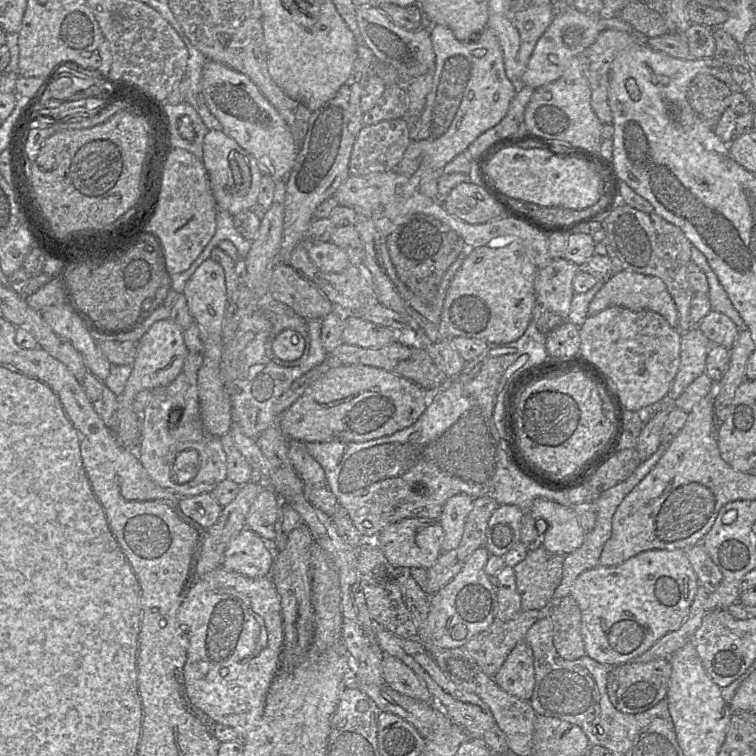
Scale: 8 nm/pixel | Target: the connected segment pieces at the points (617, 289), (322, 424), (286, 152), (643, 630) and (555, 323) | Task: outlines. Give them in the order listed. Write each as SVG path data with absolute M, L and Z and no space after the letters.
M622 270L613 275L596 293L588 307L588 317L608 307L624 307L631 311L653 311L660 314L668 324L678 330L679 314L665 283L658 277Z
M334 365L279 416L277 425L289 440L364 442L388 436L409 427L425 411L428 402L428 393L402 376L368 365Z
M207 60L202 69L201 89L208 109L221 123L223 132L255 157L263 174L269 174L274 181L285 180L300 147L289 126L259 88L245 74Z
M650 549L616 566L597 565L574 581L570 596L581 612L581 636L585 655L609 667L629 662L649 650L660 638L682 626L697 594L699 580L687 549Z
M565 258L552 259L549 265L538 270L532 321L540 332L548 334L568 320L575 294L573 279L580 270Z

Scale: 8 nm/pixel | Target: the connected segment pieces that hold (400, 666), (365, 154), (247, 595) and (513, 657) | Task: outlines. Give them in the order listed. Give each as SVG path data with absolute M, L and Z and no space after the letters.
M383 653L382 673L385 683L400 694L431 703L432 697L414 671L400 659Z
M405 119L384 120L363 126L357 135L349 162L349 175L364 176L374 172L394 170L411 143L410 129Z
M222 566L196 579L177 613L186 647L183 668L190 702L215 723L233 728L244 739L256 729L264 713L271 682L281 670L284 629L280 596L270 576L249 578Z
M525 641L519 642L494 676L494 681L508 694L529 701L535 682L533 660L530 646Z

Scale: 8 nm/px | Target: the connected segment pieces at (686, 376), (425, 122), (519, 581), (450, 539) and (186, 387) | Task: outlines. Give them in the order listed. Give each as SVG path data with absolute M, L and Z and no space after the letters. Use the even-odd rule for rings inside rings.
M692 327L682 333L681 362L668 393L669 400L677 399L695 379L705 373L711 344L714 343L711 343L698 327Z
M438 24L435 26L430 29L436 56L433 85L420 115L419 133L413 141L416 141L422 149L422 165L442 171L452 159L464 152L481 134L501 122L520 85L515 85L505 73L503 52L493 30L486 27L485 30L480 31L481 37L477 42L456 42L448 27Z
M542 545L528 551L526 557L513 566L517 591L521 598L521 610L545 610L551 606L553 593L561 581L565 555L552 553Z
M459 493L450 497L444 504L439 519L443 529L441 553L448 552L458 547L465 526L466 518L473 508L474 499Z
M182 371L171 383L151 390L150 398L141 414L142 438L137 455L151 479L159 486L174 491L179 497L190 497L201 493L211 493L217 485L227 478L226 455L220 438L208 432L204 427L197 387L197 373ZM185 449L195 449L199 454L199 470L187 483L176 484L171 479L171 470L177 455Z

